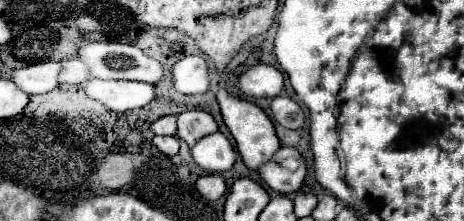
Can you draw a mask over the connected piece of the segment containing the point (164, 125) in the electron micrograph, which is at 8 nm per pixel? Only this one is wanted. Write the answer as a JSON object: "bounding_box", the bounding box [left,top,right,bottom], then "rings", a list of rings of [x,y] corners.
{"bounding_box":[151,115,177,135],"rings":[[[165,115],[165,117],[157,119],[157,121],[151,125],[151,129],[153,129],[155,135],[175,135],[175,133],[177,133],[177,117]]]}

